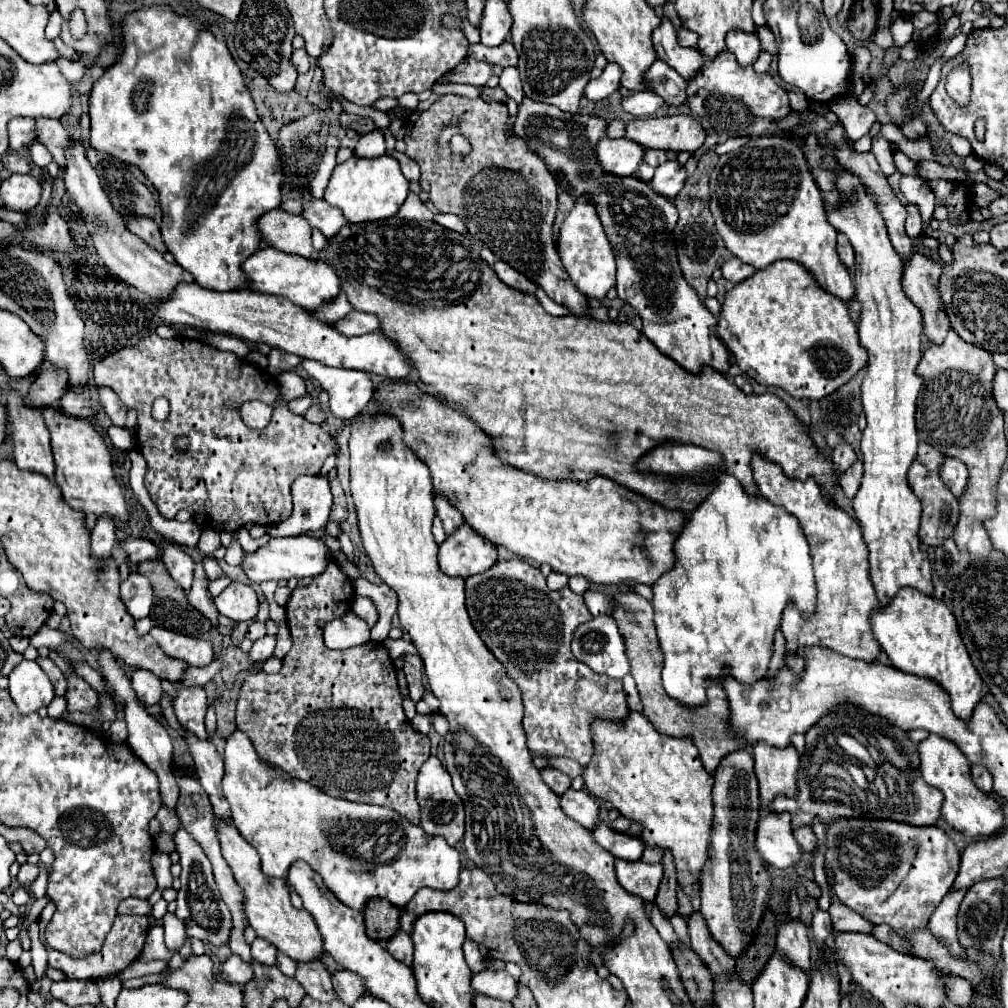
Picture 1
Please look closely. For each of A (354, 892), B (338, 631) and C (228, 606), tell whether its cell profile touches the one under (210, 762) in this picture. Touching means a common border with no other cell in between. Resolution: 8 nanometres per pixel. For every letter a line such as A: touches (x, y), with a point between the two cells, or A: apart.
A: touches (223, 793)
B: apart
C: apart

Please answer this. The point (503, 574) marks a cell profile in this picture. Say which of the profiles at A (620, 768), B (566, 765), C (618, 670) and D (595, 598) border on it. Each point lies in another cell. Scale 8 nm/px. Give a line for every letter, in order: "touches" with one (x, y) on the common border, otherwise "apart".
A: touches (592, 736)
B: touches (567, 757)
C: touches (585, 663)
D: touches (587, 607)

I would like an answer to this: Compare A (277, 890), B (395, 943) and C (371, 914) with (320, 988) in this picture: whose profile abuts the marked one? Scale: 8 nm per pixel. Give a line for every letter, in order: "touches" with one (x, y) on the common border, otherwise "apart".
A: touches (309, 961)
B: apart
C: apart

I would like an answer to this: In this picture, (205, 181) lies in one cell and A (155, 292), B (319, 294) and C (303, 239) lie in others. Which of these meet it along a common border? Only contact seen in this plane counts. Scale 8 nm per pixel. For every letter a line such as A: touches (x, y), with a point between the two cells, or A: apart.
A: touches (186, 270)
B: touches (244, 270)
C: touches (260, 217)

